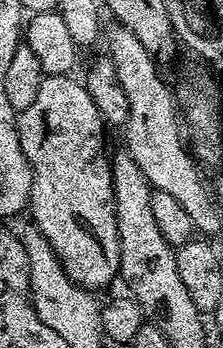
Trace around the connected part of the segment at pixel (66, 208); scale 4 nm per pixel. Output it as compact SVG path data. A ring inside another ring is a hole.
M67 74L45 76L40 85L40 89L36 92L36 101L32 101L32 105L28 105L28 109L17 112L16 118L18 120L20 145L24 149L24 157L28 157L30 168L32 169L32 193L30 194L28 204L29 218L40 229L40 233L44 233L48 245L52 245L56 257L62 262L62 268L66 270L67 277L70 278L76 286L83 287L86 291L93 291L95 293L101 292L101 287L108 286L113 279L117 280L120 275L120 233L118 232L116 205L114 204L112 155L109 150L106 152L107 128L102 122L102 115L96 109L96 105L92 101L92 97L87 93L85 86L83 86L79 80L77 83L74 77Z

